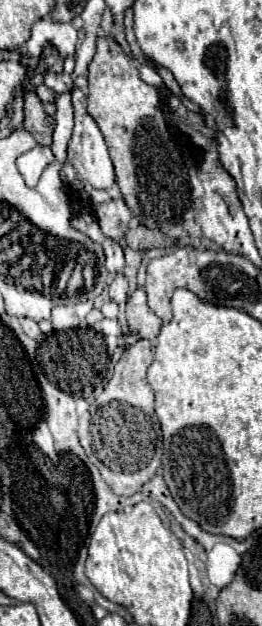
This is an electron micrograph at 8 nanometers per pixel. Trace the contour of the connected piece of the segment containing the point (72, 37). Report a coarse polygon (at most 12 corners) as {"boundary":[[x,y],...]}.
{"boundary":[[49,17],[33,25],[23,55],[37,59],[47,43],[75,55],[77,31]]}

